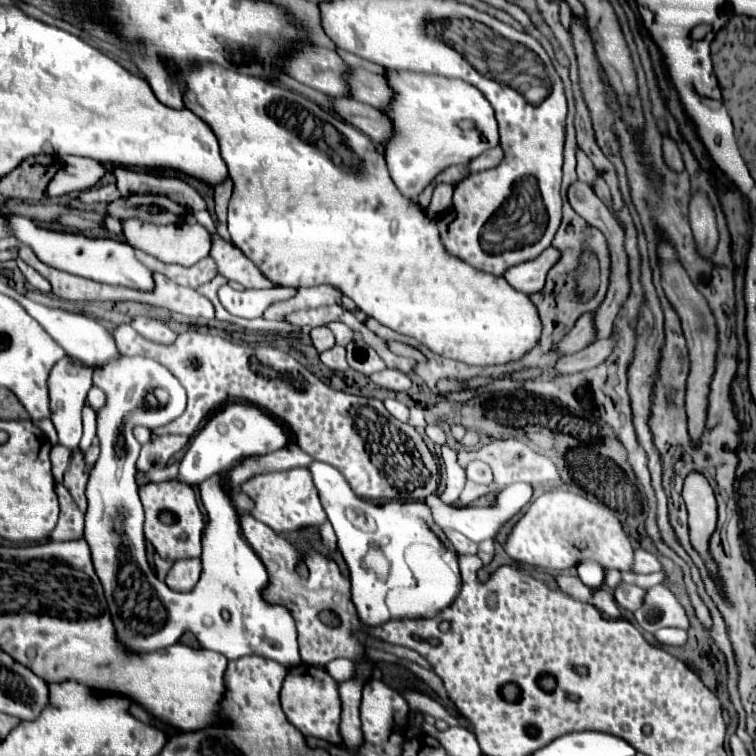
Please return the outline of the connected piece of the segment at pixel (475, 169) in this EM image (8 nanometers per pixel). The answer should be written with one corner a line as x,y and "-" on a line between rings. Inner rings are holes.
495,147
495,149
489,149
487,153
481,153
479,157
475,157
469,165
467,165
467,171
469,175
473,173
481,173
481,171
487,171
487,169
493,169
499,165
499,161
503,159
503,151
501,147

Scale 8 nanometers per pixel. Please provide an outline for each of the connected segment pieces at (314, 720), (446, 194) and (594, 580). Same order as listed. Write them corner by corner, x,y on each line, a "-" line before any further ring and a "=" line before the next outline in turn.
297,665
289,669
283,689
281,689
281,707
287,719
307,737
313,735
331,745
341,745
339,721
341,721
341,699
339,699
339,683
323,669
313,665
=
449,183
437,185
433,191
433,199
427,207
427,215
435,219
435,217
441,217
443,213
451,211
451,195
453,195
453,185
449,185
=
587,561
581,563
577,567
577,577
581,579
581,583
585,583
589,589
599,589
603,585
603,567
595,561

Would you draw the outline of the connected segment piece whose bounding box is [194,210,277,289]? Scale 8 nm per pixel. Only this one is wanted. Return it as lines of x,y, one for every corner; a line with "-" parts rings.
208,210
199,211
194,214
197,222
203,225
211,234
212,245
209,255
214,259
218,274
227,277
229,281
241,283
245,289
269,289
277,287
273,281
267,281
263,273
231,243
221,239

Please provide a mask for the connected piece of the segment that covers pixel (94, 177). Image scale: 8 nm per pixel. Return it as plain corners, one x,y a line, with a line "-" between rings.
75,155
61,157
59,171
47,185
47,197
59,197
65,193
89,189
105,173
109,173
109,167
91,157
75,157

